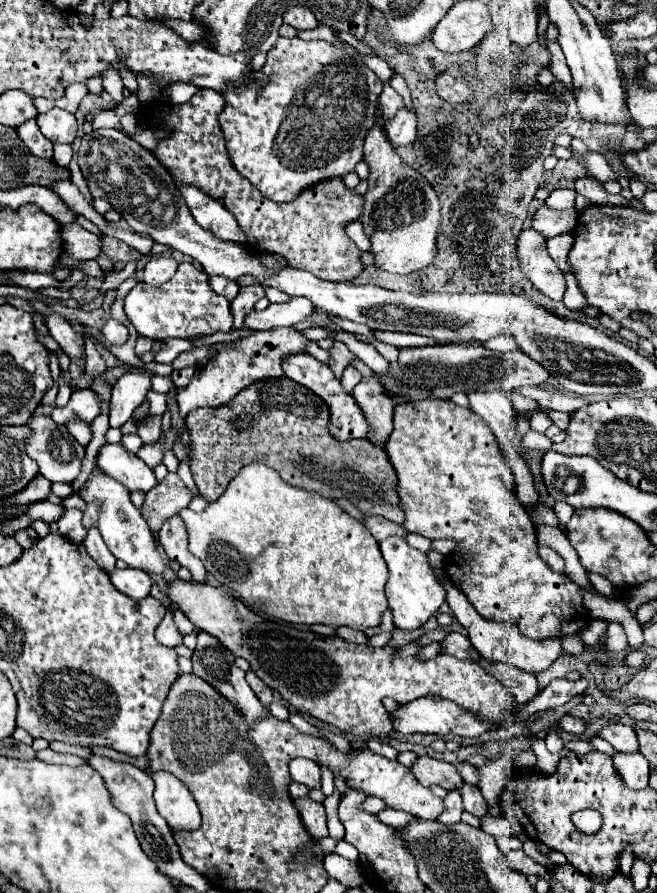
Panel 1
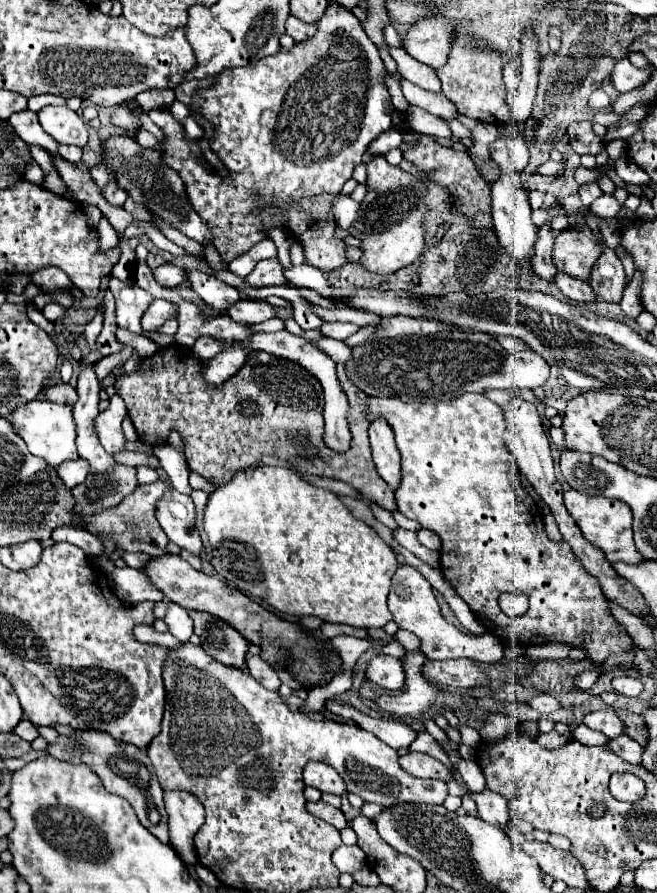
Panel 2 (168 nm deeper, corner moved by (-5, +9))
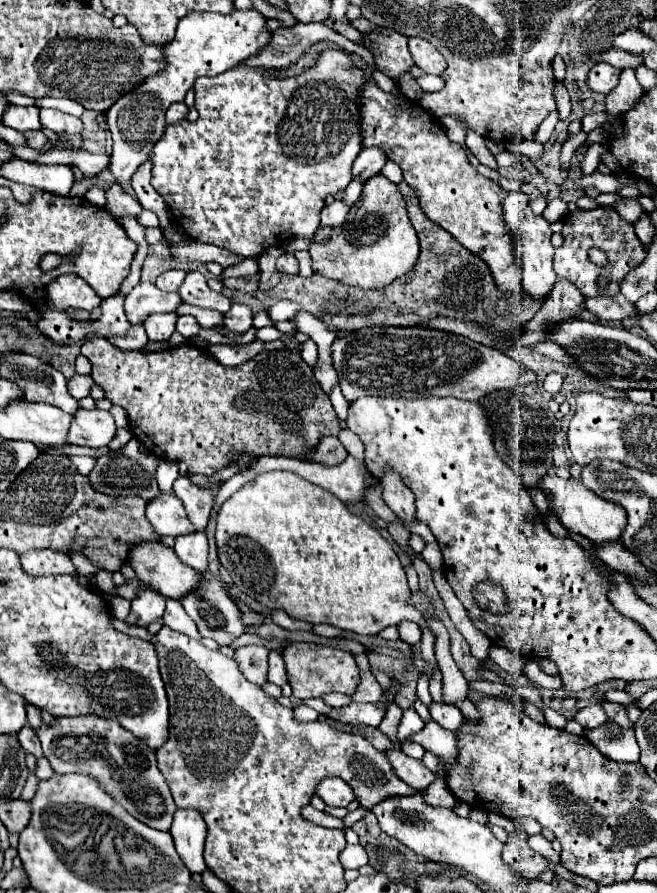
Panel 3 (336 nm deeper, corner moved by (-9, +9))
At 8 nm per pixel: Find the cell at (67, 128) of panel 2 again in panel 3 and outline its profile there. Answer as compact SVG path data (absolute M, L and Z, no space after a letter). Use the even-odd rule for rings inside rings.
M41 109L41 125L55 131L57 135L81 135L83 133L83 123L79 117L65 115L57 109Z

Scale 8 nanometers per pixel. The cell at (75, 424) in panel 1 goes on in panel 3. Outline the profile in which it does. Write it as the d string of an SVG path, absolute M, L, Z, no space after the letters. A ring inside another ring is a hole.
M80 553L71 554L71 561L75 565L79 576L94 577L99 569Z

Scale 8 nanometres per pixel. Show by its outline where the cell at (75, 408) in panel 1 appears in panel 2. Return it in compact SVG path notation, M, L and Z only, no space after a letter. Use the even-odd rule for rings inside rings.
M59 383L59 385L45 391L45 399L53 401L53 403L59 403L59 405L73 405L75 399L77 399L77 391L71 385Z

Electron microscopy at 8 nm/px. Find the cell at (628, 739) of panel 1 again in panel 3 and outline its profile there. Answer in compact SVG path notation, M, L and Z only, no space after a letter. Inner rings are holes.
M591 703L591 705L583 707L583 709L579 709L579 711L573 715L573 719L575 719L581 727L591 729L591 727L603 725L603 723L607 721L607 715L605 715L601 703Z

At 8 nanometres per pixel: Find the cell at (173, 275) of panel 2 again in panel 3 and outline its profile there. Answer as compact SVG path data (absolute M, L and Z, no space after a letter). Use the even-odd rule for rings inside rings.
M171 269L171 271L161 273L161 275L157 277L155 285L157 285L161 291L177 291L179 285L183 283L185 275L187 275L185 271L175 271L175 269Z

